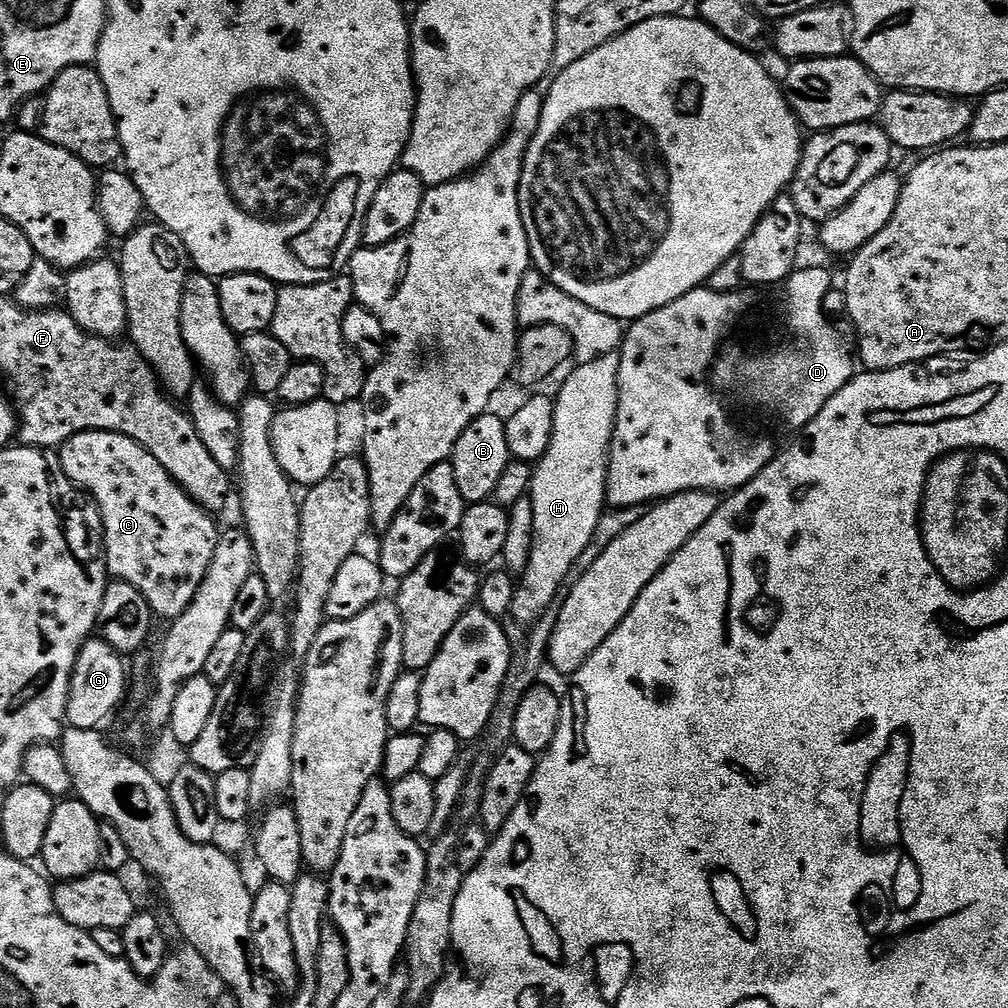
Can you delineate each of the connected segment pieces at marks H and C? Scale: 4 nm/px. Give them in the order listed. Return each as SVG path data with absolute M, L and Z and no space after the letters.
M620 353L602 354L602 358L576 364L573 369L560 393L555 393L550 446L532 474L534 542L530 562L519 577L510 613L511 619L523 626L535 624L547 608L557 603L565 587L564 579L572 576L572 567L582 550L590 546L590 538L594 538L594 530L606 511L604 490L608 477L608 447L612 445L618 406L616 375L620 369Z
M76 432L67 442L60 445L58 455L62 470L67 474L68 479L72 481L73 485L79 486L81 489L84 487L96 499L96 504L100 507L100 520L104 523L102 547L104 549L104 558L108 562L109 573L115 579L137 588L146 598L146 602L152 607L153 613L157 617L165 616L165 621L168 622L175 620L177 616L184 613L186 606L190 606L190 602L194 602L194 594L198 594L198 586L202 586L202 578L206 578L206 570L214 558L216 543L221 534L221 529L216 528L217 517L205 510L201 504L188 497L184 492L184 487L172 479L171 474L162 466L162 462L158 462L158 458L154 458L154 454L150 454L150 450L146 450L138 442L130 439L129 436L123 436L117 432Z

